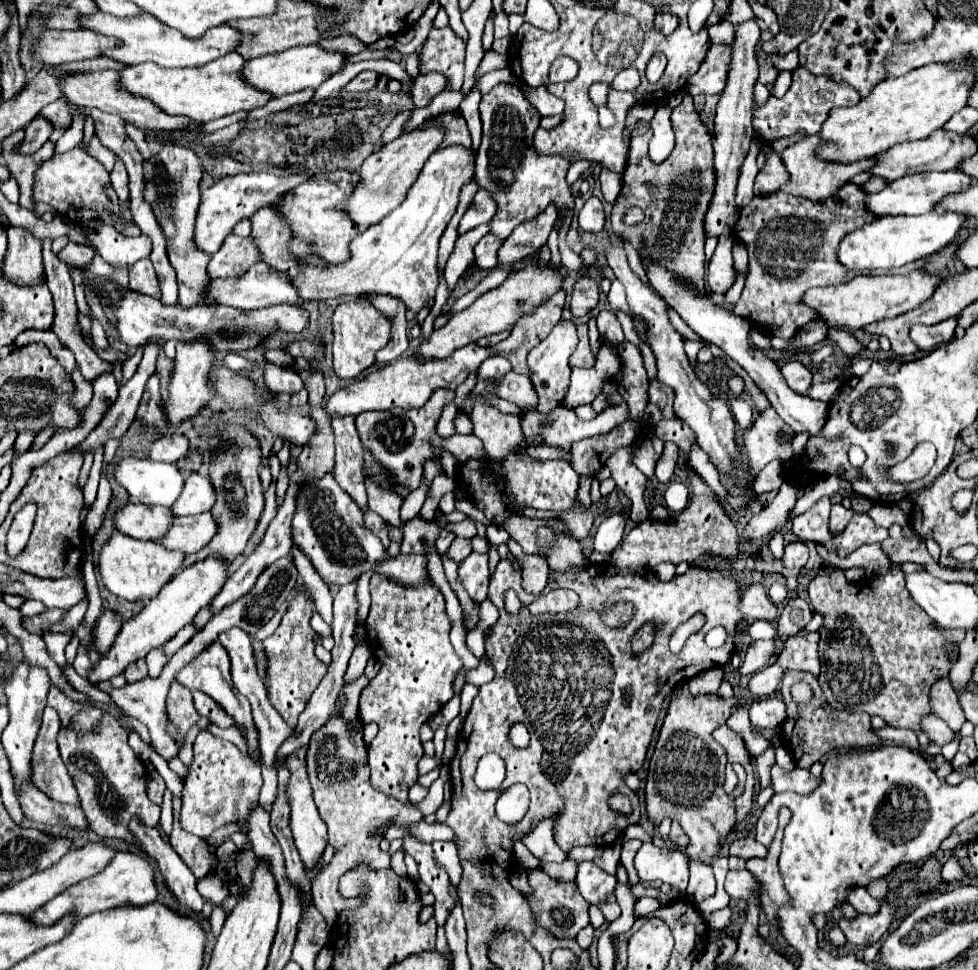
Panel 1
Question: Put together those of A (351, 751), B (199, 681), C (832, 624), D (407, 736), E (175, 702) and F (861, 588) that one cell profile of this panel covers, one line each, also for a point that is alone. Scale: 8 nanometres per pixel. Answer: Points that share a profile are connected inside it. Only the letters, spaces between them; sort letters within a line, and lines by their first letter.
A
B
C F
D
E

